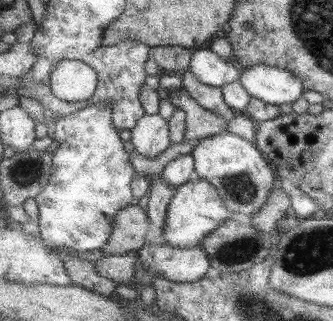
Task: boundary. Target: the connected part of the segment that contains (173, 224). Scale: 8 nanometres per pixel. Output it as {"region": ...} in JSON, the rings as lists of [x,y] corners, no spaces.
{"region":[[[195,177],[175,191],[168,210],[166,228],[163,230],[165,244],[175,248],[200,246],[214,230],[217,230],[227,219],[231,219],[232,213],[219,189],[212,182]]]}

